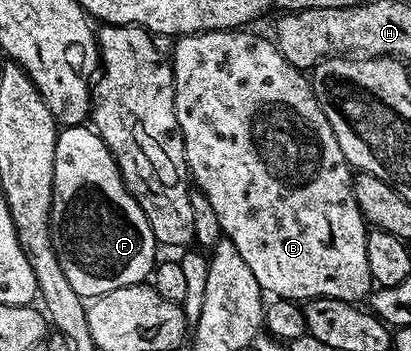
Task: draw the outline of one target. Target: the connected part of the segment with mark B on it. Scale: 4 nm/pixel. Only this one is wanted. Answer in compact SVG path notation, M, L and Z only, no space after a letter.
M246 29L238 30L204 30L201 34L184 34L178 39L179 42L175 46L175 51L169 54L171 63L171 71L173 72L173 88L175 89L175 107L177 108L177 124L179 131L183 137L183 147L185 148L185 156L187 157L187 168L189 178L192 183L205 196L205 200L209 200L209 204L213 206L213 212L217 212L217 220L223 229L222 237L227 238L233 244L233 248L237 248L237 252L241 254L241 260L245 260L245 264L249 264L249 272L253 272L253 276L257 278L257 284L268 295L274 296L279 300L306 300L308 298L341 298L344 302L352 304L358 303L358 298L366 299L372 293L373 283L371 273L369 272L369 256L367 255L367 235L369 233L368 223L363 221L363 213L359 210L359 205L355 199L355 183L353 181L353 167L345 160L345 156L341 152L341 144L337 144L337 136L333 132L333 128L329 124L329 120L325 120L325 112L321 108L321 104L315 99L315 93L311 90L311 83L308 75L304 71L297 69L293 64L289 64L285 60L285 56L280 52L279 47L275 45L270 37L258 38L255 34L246 34Z

